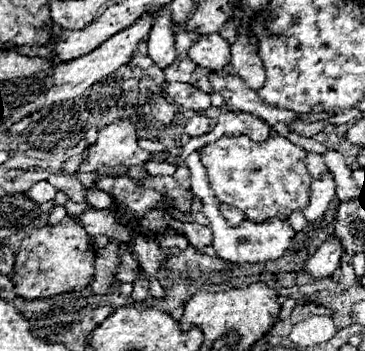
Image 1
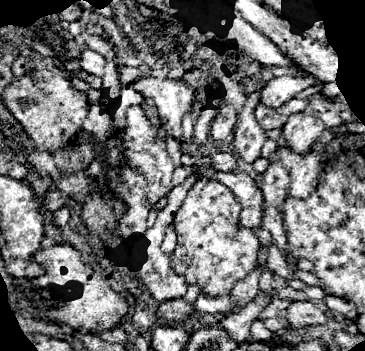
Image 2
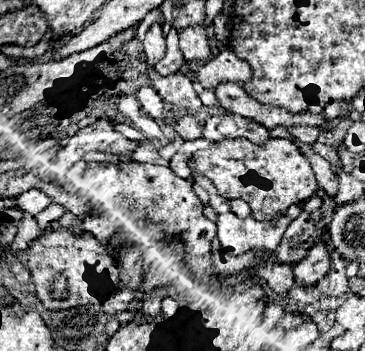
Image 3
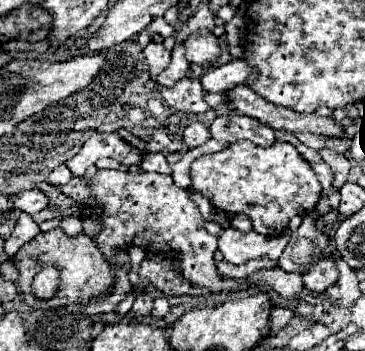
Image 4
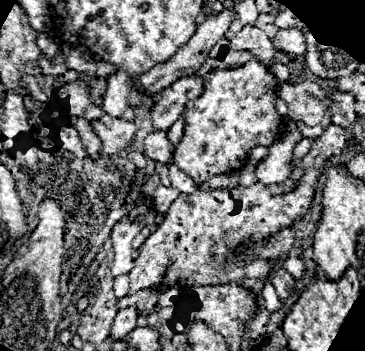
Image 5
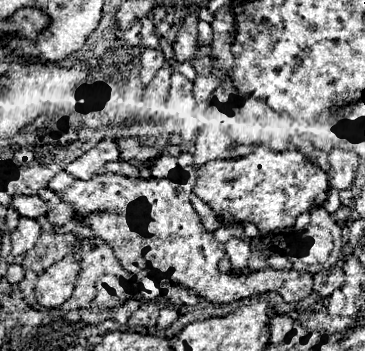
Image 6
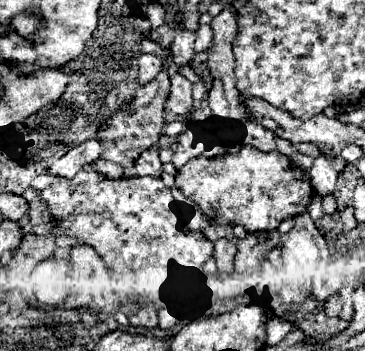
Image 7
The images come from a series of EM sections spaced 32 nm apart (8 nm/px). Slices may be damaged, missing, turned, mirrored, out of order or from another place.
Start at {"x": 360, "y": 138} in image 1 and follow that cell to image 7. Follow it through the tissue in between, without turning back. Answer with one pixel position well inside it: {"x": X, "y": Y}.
{"x": 352, "y": 153}

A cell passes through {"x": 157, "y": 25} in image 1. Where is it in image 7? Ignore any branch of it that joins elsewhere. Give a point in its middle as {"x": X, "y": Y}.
{"x": 150, "y": 65}

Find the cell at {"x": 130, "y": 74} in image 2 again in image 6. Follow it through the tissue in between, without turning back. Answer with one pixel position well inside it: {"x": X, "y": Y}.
{"x": 63, "y": 180}

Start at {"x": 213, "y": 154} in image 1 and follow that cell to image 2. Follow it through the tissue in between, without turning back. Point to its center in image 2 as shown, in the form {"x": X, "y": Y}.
{"x": 212, "y": 246}

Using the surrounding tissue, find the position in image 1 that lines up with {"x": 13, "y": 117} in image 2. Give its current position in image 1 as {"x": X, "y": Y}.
{"x": 44, "y": 302}

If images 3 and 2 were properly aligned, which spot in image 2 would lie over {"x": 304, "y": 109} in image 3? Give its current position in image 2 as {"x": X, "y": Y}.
{"x": 298, "y": 256}

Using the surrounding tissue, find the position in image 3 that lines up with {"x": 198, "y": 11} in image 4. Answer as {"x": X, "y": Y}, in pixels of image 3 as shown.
{"x": 188, "y": 3}

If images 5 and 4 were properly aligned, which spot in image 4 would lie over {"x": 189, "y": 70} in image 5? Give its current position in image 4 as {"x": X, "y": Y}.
{"x": 278, "y": 127}

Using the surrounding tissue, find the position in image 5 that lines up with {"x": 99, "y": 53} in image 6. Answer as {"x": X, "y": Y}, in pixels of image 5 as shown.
{"x": 44, "y": 187}

